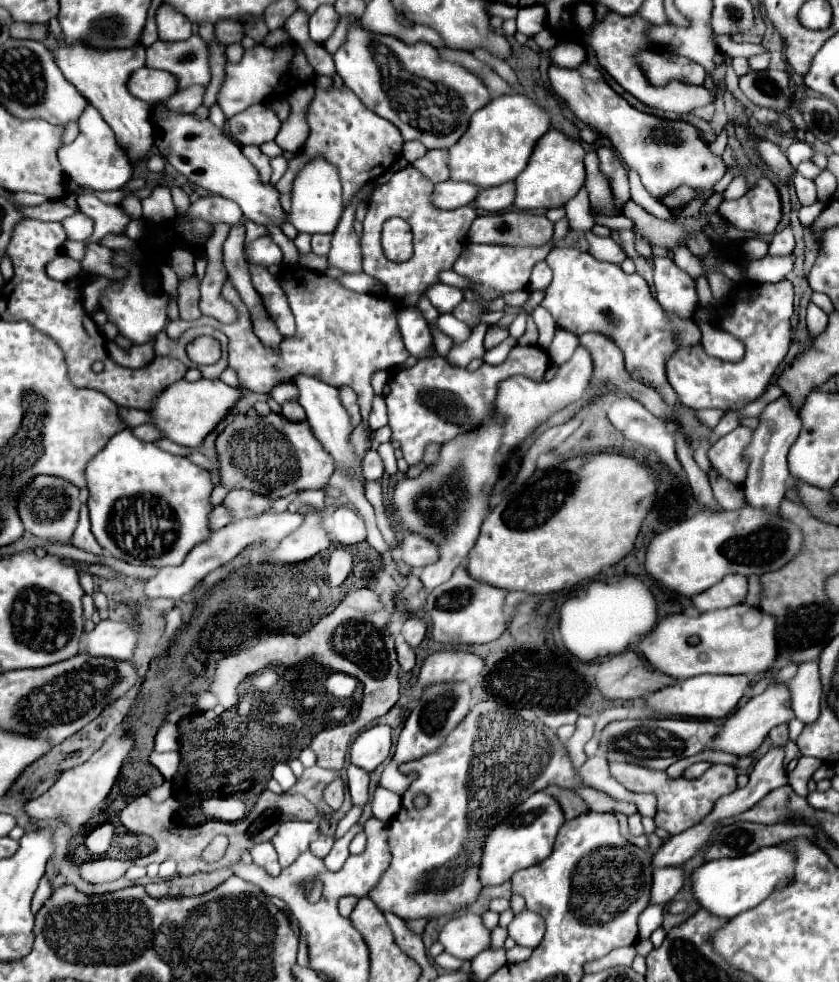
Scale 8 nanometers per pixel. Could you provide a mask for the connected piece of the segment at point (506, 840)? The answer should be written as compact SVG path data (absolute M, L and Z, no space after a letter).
M535 792L529 800L525 800L503 824L491 830L491 834L485 840L483 848L483 860L481 860L481 884L483 886L497 886L507 882L517 870L535 866L537 862L543 862L555 844L555 836L559 828L563 826L565 816L559 806L559 802L549 796L547 792Z

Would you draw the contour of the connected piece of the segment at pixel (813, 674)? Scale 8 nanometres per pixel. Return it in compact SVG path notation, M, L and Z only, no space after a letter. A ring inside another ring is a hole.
M817 662L799 664L797 676L789 682L793 712L795 718L803 724L813 724L819 718L819 698L821 698L821 680Z

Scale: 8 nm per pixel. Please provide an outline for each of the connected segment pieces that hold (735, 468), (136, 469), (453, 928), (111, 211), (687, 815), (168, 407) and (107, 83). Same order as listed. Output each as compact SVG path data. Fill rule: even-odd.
M735 428L727 436L723 436L711 450L709 450L709 460L711 464L721 472L723 478L731 480L733 484L743 484L745 482L745 470L747 470L747 460L743 458L743 448L751 440L751 430L749 428Z
M127 428L87 464L91 532L113 558L135 566L179 566L193 546L211 534L211 474L191 460L173 456L153 442L141 442Z
M465 912L443 926L439 942L451 956L473 960L479 952L489 948L489 930L477 914Z
M91 194L79 196L77 204L79 204L79 210L83 214L87 214L89 218L93 218L93 222L95 222L95 232L85 240L85 245L99 242L107 234L125 234L125 228L131 218L125 214L123 208L107 206L105 202L97 200Z
M613 762L613 776L619 784L623 784L631 792L651 792L657 796L657 816L655 824L669 834L681 834L683 830L699 824L711 810L713 804L737 790L737 774L733 766L727 764L713 764L701 778L687 780L687 778L669 778L665 772L647 770L643 766L633 766L625 762Z
M179 380L171 384L169 388L163 390L163 394L155 400L151 414L153 414L153 424L167 434L173 442L189 448L199 448L203 440L217 428L217 424L235 408L239 402L241 392L237 388L227 386L221 380L197 380L197 382L187 382Z
M51 38L45 40L47 48L55 54L57 66L61 68L63 76L85 96L103 116L103 120L115 132L117 144L125 150L131 164L141 162L147 158L153 146L153 126L151 126L151 104L135 98L127 90L129 76L145 66L145 48L125 48L125 50L91 50L85 44L67 46L65 42L57 42Z

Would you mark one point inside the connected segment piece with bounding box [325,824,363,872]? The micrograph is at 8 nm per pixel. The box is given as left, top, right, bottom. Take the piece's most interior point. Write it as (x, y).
(335, 860)

